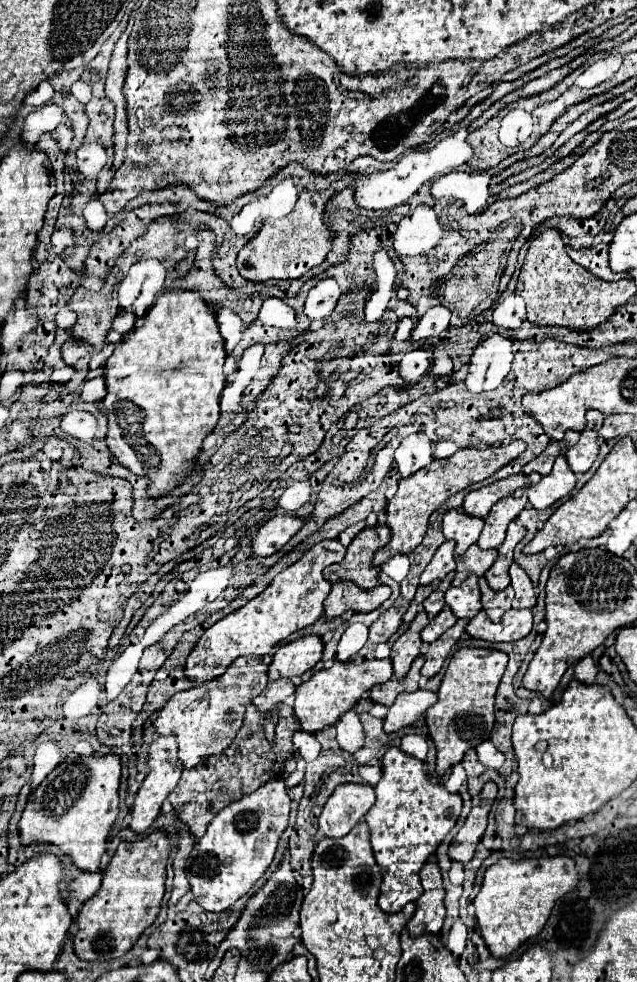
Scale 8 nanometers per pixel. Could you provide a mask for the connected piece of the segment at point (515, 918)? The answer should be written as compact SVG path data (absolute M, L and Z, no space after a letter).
M568 855L498 859L484 873L484 883L476 899L476 921L494 957L508 957L526 939L540 933L550 917L554 903L572 891L578 883L578 871Z

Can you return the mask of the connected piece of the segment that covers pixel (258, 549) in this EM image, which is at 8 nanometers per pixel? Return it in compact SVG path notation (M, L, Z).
M276 515L268 519L264 525L258 527L258 531L252 537L250 549L252 555L268 557L284 547L284 543L290 541L290 537L302 527L302 519L292 515Z

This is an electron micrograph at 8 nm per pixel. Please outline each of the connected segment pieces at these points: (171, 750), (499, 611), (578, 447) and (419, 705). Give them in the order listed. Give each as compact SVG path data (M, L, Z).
M158 735L154 739L154 743L150 745L150 753L148 753L148 775L146 779L142 781L142 787L138 789L136 793L136 799L134 799L134 805L132 805L132 821L130 821L130 829L134 833L144 833L152 821L158 817L160 813L160 807L164 803L164 799L168 797L168 793L176 787L178 779L180 779L180 761L178 761L178 743L176 743L176 737L174 735Z
M482 577L478 583L480 583L480 593L482 593L484 611L490 615L490 619L492 619L494 623L498 623L498 621L502 619L502 615L510 609L514 591L512 591L512 587L506 587L504 591L494 591L494 589L490 589L490 585L486 583L484 577Z
M584 429L580 433L580 441L566 451L568 465L574 473L586 473L598 455L598 433L592 429Z
M418 689L414 693L400 693L394 701L394 705L388 707L388 715L384 719L384 731L392 733L402 727L408 727L416 723L430 705L436 703L436 693Z

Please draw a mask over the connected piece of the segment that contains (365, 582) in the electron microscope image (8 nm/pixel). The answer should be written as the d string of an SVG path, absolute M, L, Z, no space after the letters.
M374 525L362 529L348 545L346 557L324 569L324 577L334 581L354 581L362 589L372 589L378 585L378 569L372 565L374 553L390 541L388 525Z

